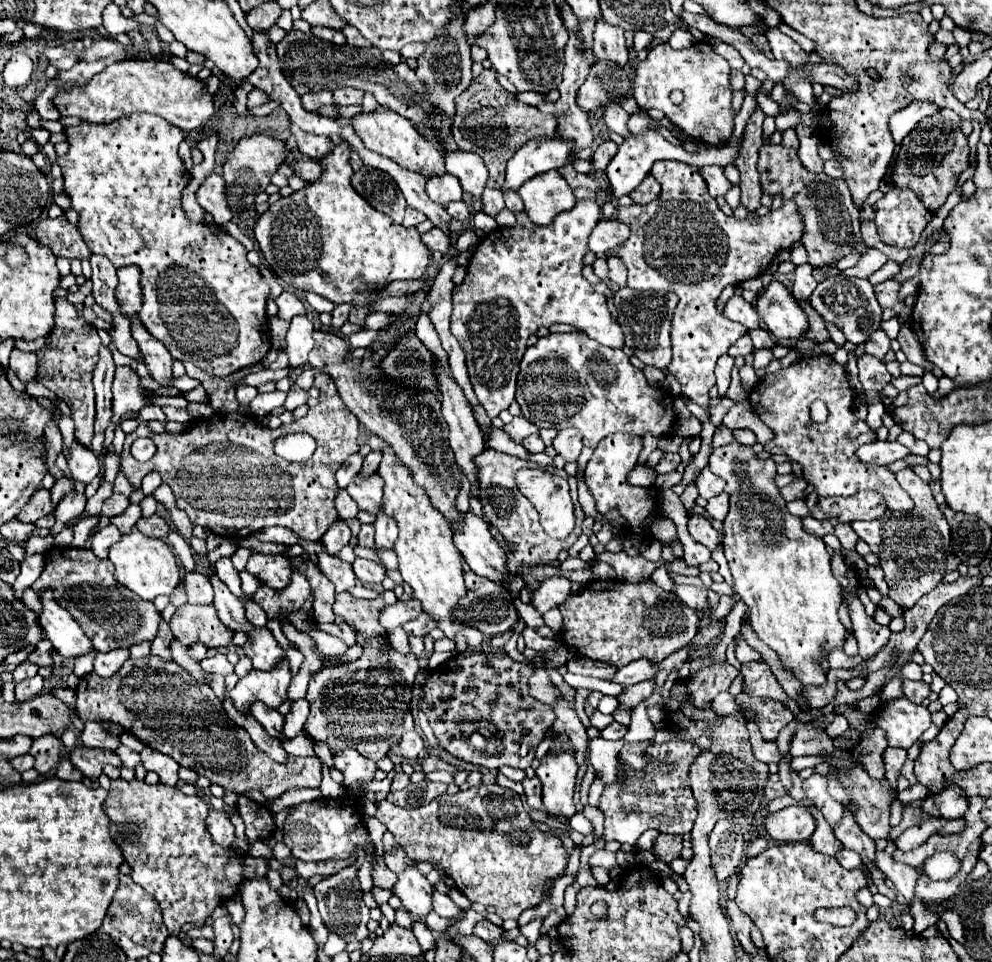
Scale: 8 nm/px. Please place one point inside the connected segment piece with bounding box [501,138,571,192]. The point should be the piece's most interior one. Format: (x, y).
(534, 158)

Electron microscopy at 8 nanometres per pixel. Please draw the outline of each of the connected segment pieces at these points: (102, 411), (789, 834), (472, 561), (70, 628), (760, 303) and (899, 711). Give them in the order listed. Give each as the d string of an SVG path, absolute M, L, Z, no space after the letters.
M107 346L99 348L99 362L93 372L93 386L95 386L95 402L97 402L97 416L95 416L95 436L91 442L91 450L97 456L105 456L103 450L103 432L109 426L109 398L111 398L111 380L113 380L115 364L111 350Z
M793 804L769 812L765 816L765 830L777 842L805 842L815 830L815 820L801 804Z
M463 512L459 520L447 520L453 530L457 550L463 554L469 568L493 582L509 578L505 570L505 552L493 540L489 524L473 512Z
M53 588L41 590L39 600L43 606L39 614L39 624L51 640L53 648L65 658L77 658L87 654L93 648L89 638L85 638L83 630L77 626L73 616L59 606Z
M777 280L759 292L755 308L773 338L799 338L807 330L807 316L795 304L791 292Z
M907 698L887 702L877 712L879 726L887 732L889 746L909 748L931 726L931 712Z

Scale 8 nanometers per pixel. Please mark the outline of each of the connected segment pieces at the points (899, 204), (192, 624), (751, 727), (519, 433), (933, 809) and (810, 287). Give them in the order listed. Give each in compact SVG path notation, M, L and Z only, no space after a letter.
M891 188L873 210L879 238L885 244L901 248L913 248L933 216L917 194L899 188Z
M183 604L171 618L171 632L181 644L203 642L207 648L225 648L231 644L235 632L227 628L213 604L193 606Z
M753 722L747 724L747 730L749 730L749 742L753 746L753 754L765 764L779 764L781 754L777 750L777 744L769 742L769 740L763 740L761 734L759 734L759 728Z
M515 416L513 422L509 422L509 424L503 426L503 430L505 430L517 444L521 444L529 434L539 432L539 428L537 428L533 422L529 422L527 418L523 418L523 416Z
M951 780L947 782L947 786L937 792L927 796L927 800L923 802L923 810L929 812L931 816L941 816L941 818L961 818L969 808L969 800L965 796L965 792L953 784Z
M801 264L795 268L795 282L793 282L793 294L797 300L809 300L813 290L817 288L817 280L813 278L813 266Z

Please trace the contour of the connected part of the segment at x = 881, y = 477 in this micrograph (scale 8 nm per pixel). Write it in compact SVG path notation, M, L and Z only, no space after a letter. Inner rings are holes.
M819 354L819 356L803 356L799 362L795 362L793 366L789 366L785 372L777 372L775 378L763 378L755 390L749 394L749 402L751 408L755 410L755 414L761 418L763 424L767 424L773 430L773 440L769 440L765 444L765 452L769 454L787 454L791 460L799 462L803 468L803 478L807 480L807 484L815 486L815 492L819 496L853 496L861 490L875 490L879 492L889 510L895 512L909 512L913 510L913 500L909 498L909 494L899 486L895 474L887 468L887 466L875 466L875 464L865 464L857 458L857 448L867 444L867 442L875 442L877 440L877 432L871 430L863 420L857 420L853 414L853 390L847 382L847 364L839 364L837 360L833 360L833 356L829 354ZM813 400L823 400L829 408L829 418L823 424L817 424L811 420L809 416L809 404Z

